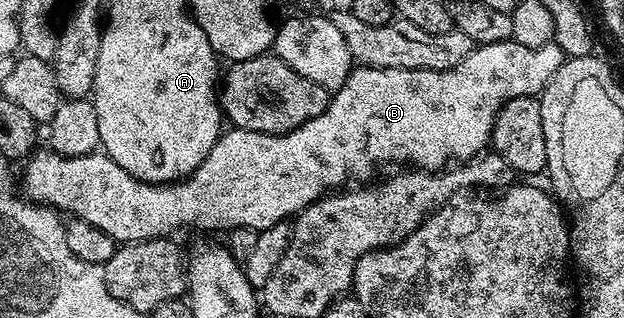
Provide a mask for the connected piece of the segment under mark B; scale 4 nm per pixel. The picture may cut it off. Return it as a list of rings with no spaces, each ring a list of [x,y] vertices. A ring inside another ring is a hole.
[[[507,39],[494,45],[473,46],[470,57],[466,57],[466,61],[462,61],[462,65],[454,65],[454,69],[446,69],[445,71],[378,69],[377,67],[356,65],[353,66],[352,72],[348,74],[343,85],[338,90],[331,92],[326,109],[322,113],[318,113],[318,117],[306,121],[298,129],[287,131],[285,135],[267,135],[257,131],[247,131],[241,127],[225,130],[210,149],[210,153],[206,153],[206,161],[202,161],[202,165],[198,165],[198,169],[194,169],[194,173],[190,173],[184,179],[176,180],[175,183],[141,183],[139,179],[136,179],[130,173],[126,173],[126,169],[122,169],[122,165],[118,165],[109,155],[103,153],[59,155],[51,149],[37,149],[23,164],[23,167],[25,167],[22,191],[33,203],[47,205],[60,213],[69,211],[67,214],[71,218],[85,219],[90,221],[90,225],[98,225],[98,229],[102,229],[102,233],[110,233],[110,237],[120,245],[137,243],[143,239],[168,237],[173,234],[171,231],[176,231],[179,227],[197,227],[200,231],[221,231],[221,233],[232,231],[235,227],[254,229],[256,232],[265,231],[270,229],[270,225],[291,220],[299,215],[302,209],[306,209],[312,204],[314,200],[321,199],[323,195],[343,188],[353,181],[371,180],[375,176],[372,174],[376,171],[376,163],[400,163],[396,165],[407,165],[412,169],[423,169],[436,173],[457,161],[475,159],[489,146],[492,137],[492,126],[496,120],[496,115],[500,112],[501,105],[514,97],[522,97],[523,95],[539,96],[540,92],[544,90],[544,86],[554,77],[554,73],[558,73],[558,69],[564,63],[565,58],[562,49],[554,41],[542,45],[538,49],[526,49],[526,45],[518,45],[512,42],[511,39]]]

